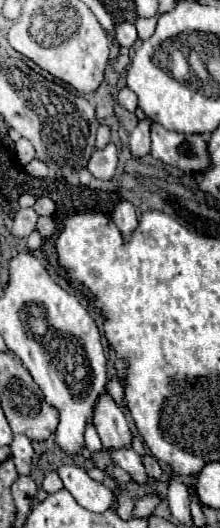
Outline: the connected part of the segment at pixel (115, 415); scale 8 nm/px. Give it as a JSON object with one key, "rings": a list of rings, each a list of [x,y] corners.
{"rings":[[[108,392],[100,396],[100,400],[94,408],[92,422],[94,422],[98,436],[106,450],[118,450],[118,448],[132,446],[132,430],[128,426],[128,420]]]}

